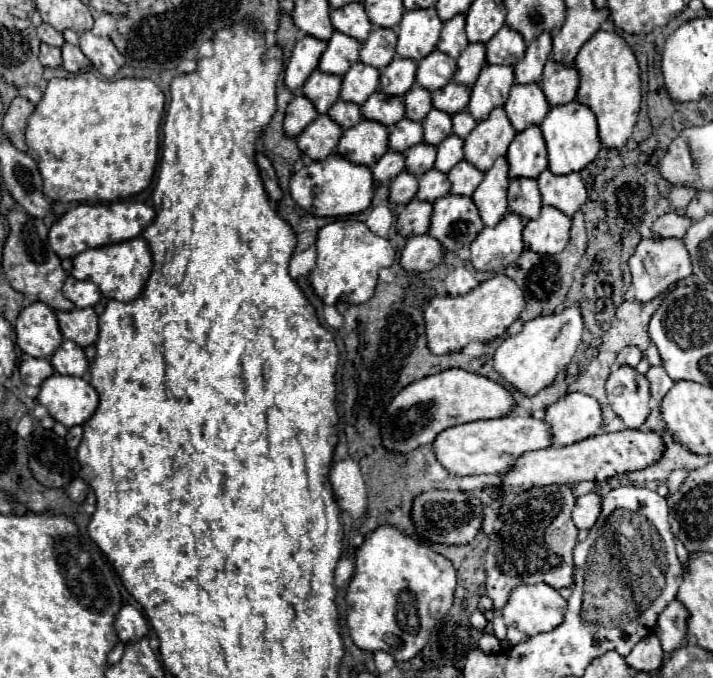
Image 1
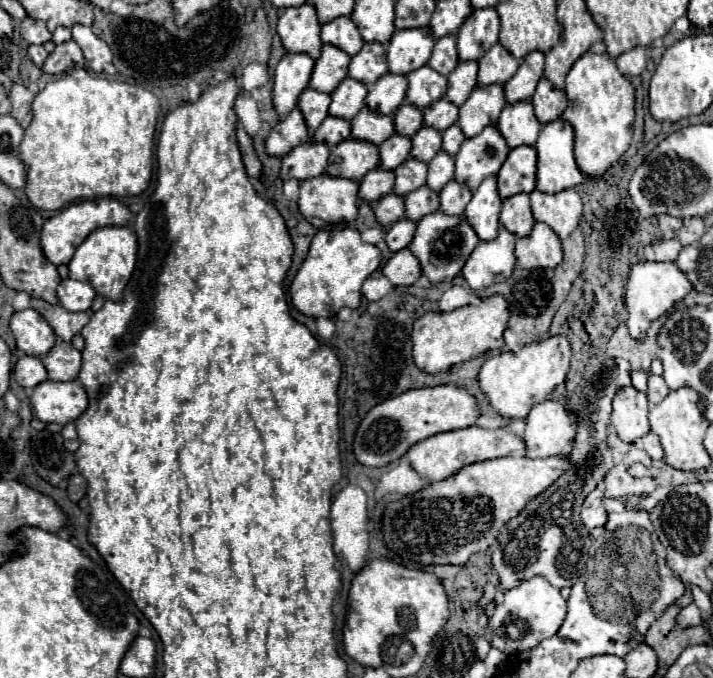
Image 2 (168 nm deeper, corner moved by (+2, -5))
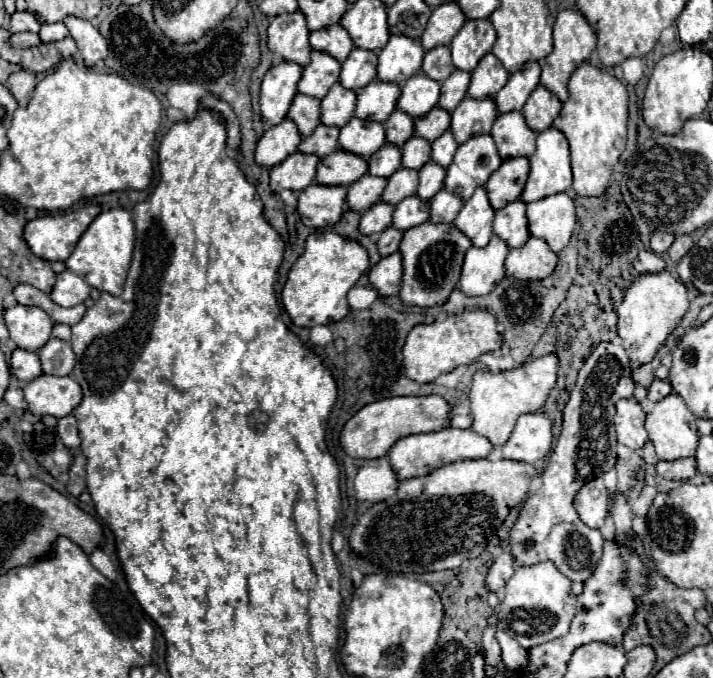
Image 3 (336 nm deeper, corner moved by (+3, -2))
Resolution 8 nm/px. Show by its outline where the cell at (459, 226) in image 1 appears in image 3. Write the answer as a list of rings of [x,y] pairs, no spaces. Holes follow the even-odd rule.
[[[422,223],[420,227],[412,227],[404,231],[404,239],[400,243],[400,253],[402,253],[402,285],[400,285],[400,301],[404,305],[414,305],[414,307],[436,307],[444,305],[454,291],[460,271],[462,271],[462,261],[466,251],[472,247],[470,239],[458,231],[454,225],[448,223]]]

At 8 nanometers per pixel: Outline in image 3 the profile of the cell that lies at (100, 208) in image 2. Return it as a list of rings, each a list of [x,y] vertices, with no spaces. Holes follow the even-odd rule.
[[[82,203],[82,205],[62,211],[62,213],[42,215],[42,217],[36,217],[24,225],[22,237],[36,257],[46,259],[46,261],[66,261],[68,255],[72,253],[72,247],[76,247],[76,239],[80,239],[80,235],[84,233],[84,227],[88,227],[88,223],[92,223],[92,219],[98,213],[100,213],[98,205]]]

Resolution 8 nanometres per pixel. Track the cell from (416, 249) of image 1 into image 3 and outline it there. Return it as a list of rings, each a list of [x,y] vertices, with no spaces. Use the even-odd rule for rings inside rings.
[[[400,253],[382,257],[380,263],[374,265],[372,271],[368,273],[368,281],[378,291],[380,297],[398,295],[400,279],[402,279],[402,255]]]

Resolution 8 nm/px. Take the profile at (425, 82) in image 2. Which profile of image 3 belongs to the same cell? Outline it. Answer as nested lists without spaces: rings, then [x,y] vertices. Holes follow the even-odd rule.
[[[418,73],[402,85],[402,93],[396,107],[406,115],[420,117],[426,115],[436,105],[438,97],[440,97],[440,83],[428,79],[424,73]]]

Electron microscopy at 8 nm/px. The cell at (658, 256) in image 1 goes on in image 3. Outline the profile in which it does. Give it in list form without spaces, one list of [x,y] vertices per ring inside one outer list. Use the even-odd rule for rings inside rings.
[[[668,271],[656,275],[640,275],[626,291],[618,313],[618,335],[624,341],[624,349],[630,359],[630,367],[650,363],[656,351],[666,343],[670,333],[678,327],[688,311],[688,295],[684,283],[674,279]]]

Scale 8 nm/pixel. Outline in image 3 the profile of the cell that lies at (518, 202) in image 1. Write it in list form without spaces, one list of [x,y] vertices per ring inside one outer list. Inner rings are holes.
[[[516,199],[504,209],[496,211],[494,235],[500,237],[508,245],[508,249],[522,247],[528,241],[530,231],[526,219],[526,203],[522,199]]]

